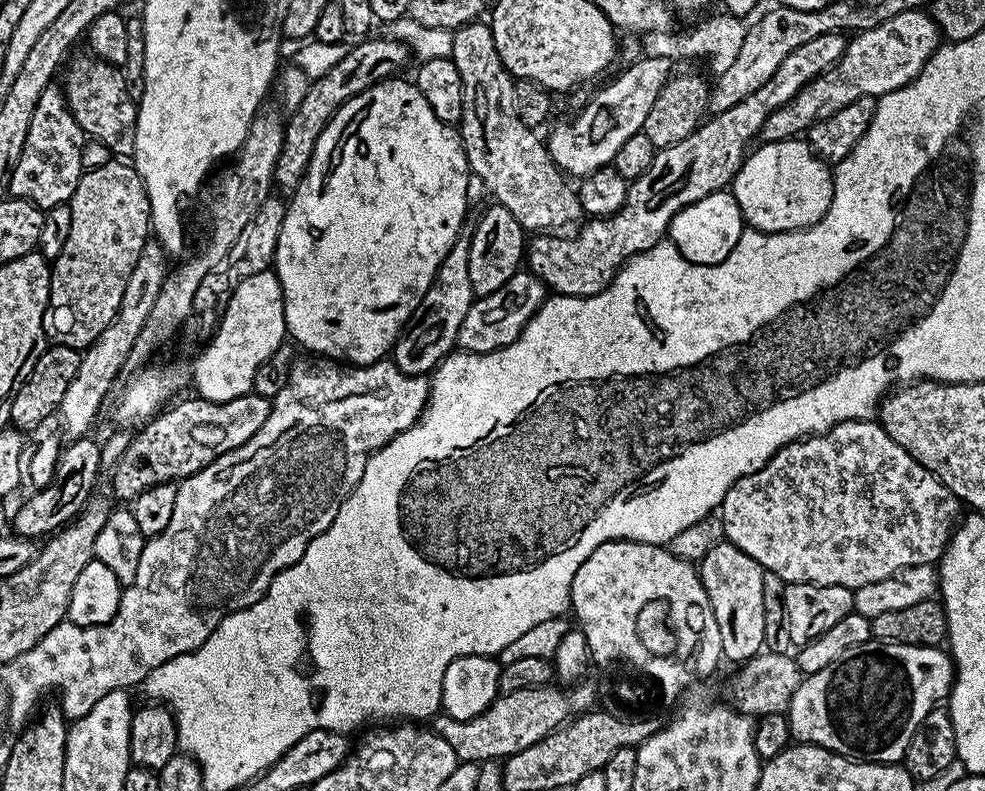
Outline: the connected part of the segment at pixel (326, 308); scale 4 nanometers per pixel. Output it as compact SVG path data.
M400 79L379 80L374 86L362 90L362 94L347 100L332 115L326 130L322 130L314 146L314 154L310 158L310 166L302 182L290 194L282 218L282 230L278 234L274 271L282 286L284 326L287 335L297 345L300 343L309 353L331 358L337 362L347 362L352 366L377 364L395 348L396 340L404 331L405 324L416 313L422 298L432 288L440 263L444 261L454 242L461 236L463 228L460 227L463 226L464 215L468 212L470 169L459 131L453 125L442 122L442 118L438 118L438 114L430 110L426 98L422 98L422 94L411 79Z

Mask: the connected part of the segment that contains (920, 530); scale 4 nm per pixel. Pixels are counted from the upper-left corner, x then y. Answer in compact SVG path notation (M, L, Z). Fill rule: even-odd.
M875 419L871 420L847 420L841 424L835 424L829 432L817 432L814 436L805 436L787 444L785 448L779 448L773 456L768 459L766 466L754 470L754 474L746 474L738 478L730 486L723 504L718 509L718 514L724 519L724 534L727 543L738 546L754 562L763 566L765 572L778 574L778 578L784 580L785 585L790 584L825 584L826 586L846 586L853 590L862 586L870 586L870 582L882 582L886 578L896 575L904 568L918 566L919 564L935 565L952 538L954 525L961 515L962 505L956 499L956 495L949 488L944 487L926 466L922 466L890 434L886 434L884 427Z

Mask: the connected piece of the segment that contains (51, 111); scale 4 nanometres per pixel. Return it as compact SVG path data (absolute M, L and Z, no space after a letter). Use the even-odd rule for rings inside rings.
M56 86L42 90L34 118L30 118L30 131L26 133L26 146L22 146L22 158L18 158L8 183L8 196L28 200L42 210L69 203L84 172L80 155L85 139L84 131L64 101L63 91Z

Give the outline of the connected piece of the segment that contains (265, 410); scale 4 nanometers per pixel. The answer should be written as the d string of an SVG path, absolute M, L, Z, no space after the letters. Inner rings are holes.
M253 391L224 403L190 398L163 409L135 433L110 476L112 492L118 499L131 502L146 489L201 472L222 454L248 442L262 428L272 409L271 400Z

